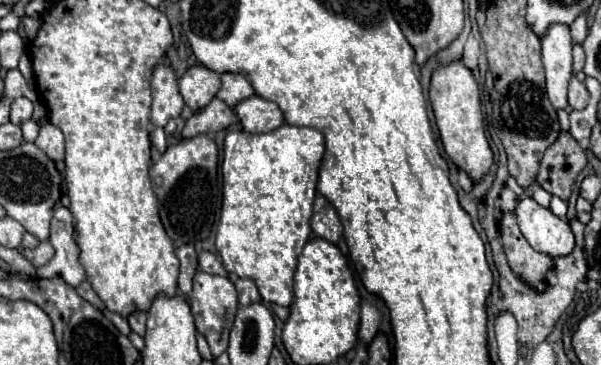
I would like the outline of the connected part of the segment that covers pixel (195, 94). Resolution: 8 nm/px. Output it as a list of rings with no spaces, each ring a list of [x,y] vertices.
[[[192,66],[180,78],[180,94],[190,110],[202,110],[220,90],[220,76],[206,66]]]

